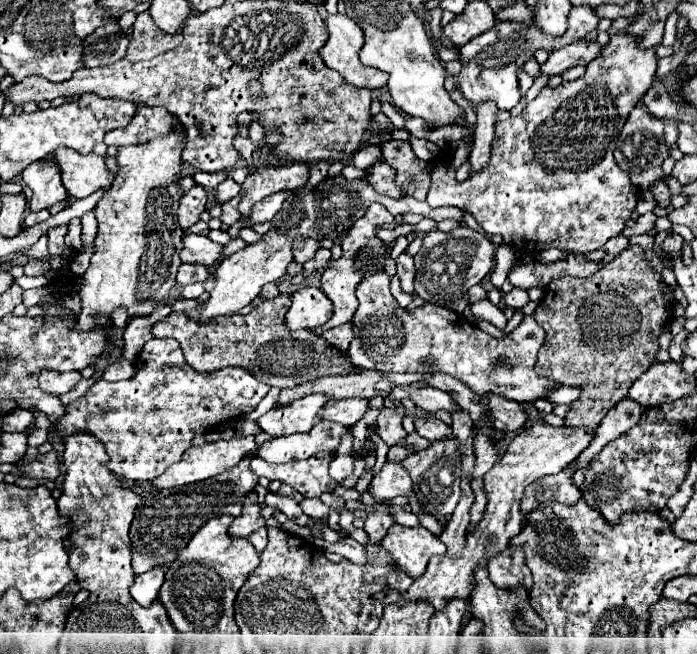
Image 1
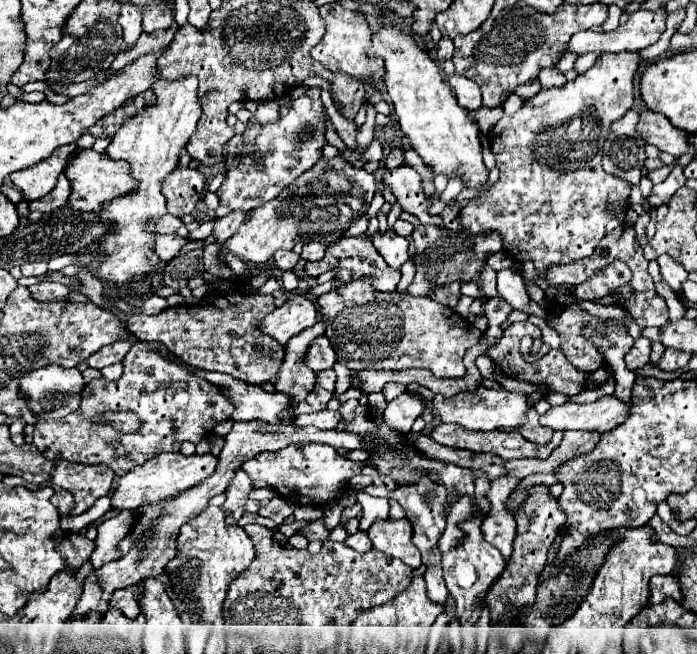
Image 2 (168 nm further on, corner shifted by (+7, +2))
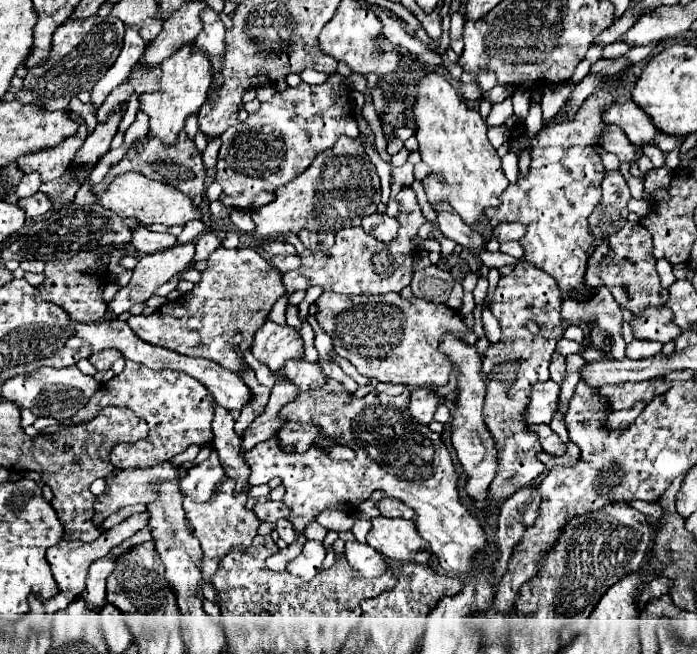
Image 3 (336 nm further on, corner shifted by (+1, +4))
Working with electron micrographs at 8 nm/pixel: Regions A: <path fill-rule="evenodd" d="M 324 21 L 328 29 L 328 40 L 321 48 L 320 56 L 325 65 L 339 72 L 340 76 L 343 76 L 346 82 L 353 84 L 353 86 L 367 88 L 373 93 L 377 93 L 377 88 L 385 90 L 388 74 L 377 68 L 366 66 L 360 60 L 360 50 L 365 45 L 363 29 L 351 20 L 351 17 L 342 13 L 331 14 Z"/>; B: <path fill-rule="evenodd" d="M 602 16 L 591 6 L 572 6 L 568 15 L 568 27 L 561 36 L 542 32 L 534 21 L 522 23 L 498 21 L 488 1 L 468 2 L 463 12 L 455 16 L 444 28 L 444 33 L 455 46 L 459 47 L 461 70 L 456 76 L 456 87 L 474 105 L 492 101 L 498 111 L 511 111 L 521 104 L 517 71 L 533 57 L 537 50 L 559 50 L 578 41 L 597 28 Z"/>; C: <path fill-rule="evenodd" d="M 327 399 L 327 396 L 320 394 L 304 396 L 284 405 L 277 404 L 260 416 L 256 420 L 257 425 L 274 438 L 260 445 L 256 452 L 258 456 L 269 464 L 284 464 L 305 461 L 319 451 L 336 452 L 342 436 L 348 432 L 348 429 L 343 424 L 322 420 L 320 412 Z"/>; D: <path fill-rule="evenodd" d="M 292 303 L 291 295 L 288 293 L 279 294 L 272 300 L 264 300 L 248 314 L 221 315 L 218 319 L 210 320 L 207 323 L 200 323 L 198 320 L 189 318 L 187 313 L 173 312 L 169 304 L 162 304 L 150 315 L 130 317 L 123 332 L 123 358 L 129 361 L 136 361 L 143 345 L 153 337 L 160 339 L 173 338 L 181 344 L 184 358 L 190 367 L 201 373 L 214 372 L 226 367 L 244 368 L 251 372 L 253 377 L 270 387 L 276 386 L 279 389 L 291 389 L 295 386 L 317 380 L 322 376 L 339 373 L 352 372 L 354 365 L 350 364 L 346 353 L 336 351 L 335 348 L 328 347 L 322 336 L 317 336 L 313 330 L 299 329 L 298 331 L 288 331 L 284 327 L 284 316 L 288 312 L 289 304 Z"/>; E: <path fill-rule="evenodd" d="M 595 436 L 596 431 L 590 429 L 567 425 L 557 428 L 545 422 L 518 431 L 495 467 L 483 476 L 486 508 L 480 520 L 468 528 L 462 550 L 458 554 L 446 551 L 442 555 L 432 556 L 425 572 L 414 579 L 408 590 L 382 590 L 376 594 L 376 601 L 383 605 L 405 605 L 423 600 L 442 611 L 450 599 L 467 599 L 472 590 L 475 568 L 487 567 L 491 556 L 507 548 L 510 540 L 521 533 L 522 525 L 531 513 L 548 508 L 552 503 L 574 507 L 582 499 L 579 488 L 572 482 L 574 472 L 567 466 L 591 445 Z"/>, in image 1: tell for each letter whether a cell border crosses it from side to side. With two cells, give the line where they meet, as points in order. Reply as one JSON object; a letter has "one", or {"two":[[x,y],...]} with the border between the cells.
{"A":"one","B":{"two":[[497,20],[491,27],[469,39],[460,49]]},"C":{"two":[[321,418],[306,431],[274,437]]},"D":{"two":[[171,310],[150,328],[153,336]]},"E":{"two":[[566,468],[556,473],[538,477],[525,488],[519,503],[519,511],[524,519]]}}

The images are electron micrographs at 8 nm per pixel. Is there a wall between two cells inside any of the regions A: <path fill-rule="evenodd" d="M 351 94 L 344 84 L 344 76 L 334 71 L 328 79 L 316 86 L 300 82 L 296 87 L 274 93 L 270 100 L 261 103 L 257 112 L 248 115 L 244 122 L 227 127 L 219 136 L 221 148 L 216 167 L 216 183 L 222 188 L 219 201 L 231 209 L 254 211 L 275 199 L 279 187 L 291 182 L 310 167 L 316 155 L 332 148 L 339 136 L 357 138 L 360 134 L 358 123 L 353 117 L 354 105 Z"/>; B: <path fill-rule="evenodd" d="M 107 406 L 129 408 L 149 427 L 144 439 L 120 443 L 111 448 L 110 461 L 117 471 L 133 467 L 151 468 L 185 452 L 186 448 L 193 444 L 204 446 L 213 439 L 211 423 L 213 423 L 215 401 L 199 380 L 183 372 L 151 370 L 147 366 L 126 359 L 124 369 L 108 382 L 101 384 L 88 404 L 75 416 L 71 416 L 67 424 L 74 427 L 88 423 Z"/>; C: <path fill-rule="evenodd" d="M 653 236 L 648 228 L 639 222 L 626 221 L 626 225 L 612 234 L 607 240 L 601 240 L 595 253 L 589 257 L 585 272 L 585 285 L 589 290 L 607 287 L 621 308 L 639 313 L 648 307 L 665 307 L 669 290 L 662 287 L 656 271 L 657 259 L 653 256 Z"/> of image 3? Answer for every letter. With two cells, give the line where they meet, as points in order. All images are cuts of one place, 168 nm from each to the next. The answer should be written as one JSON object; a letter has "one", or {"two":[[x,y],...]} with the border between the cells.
{"A":"one","B":"one","C":"one"}

